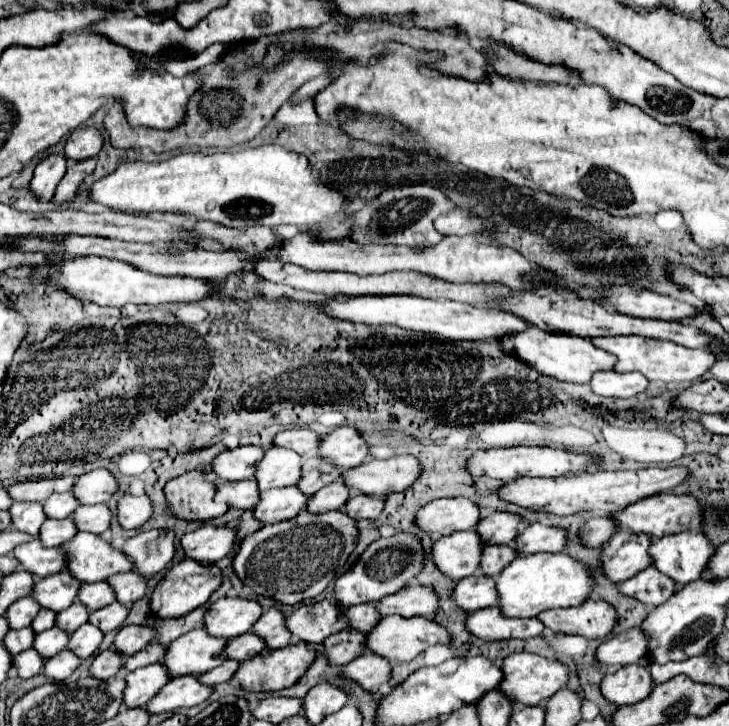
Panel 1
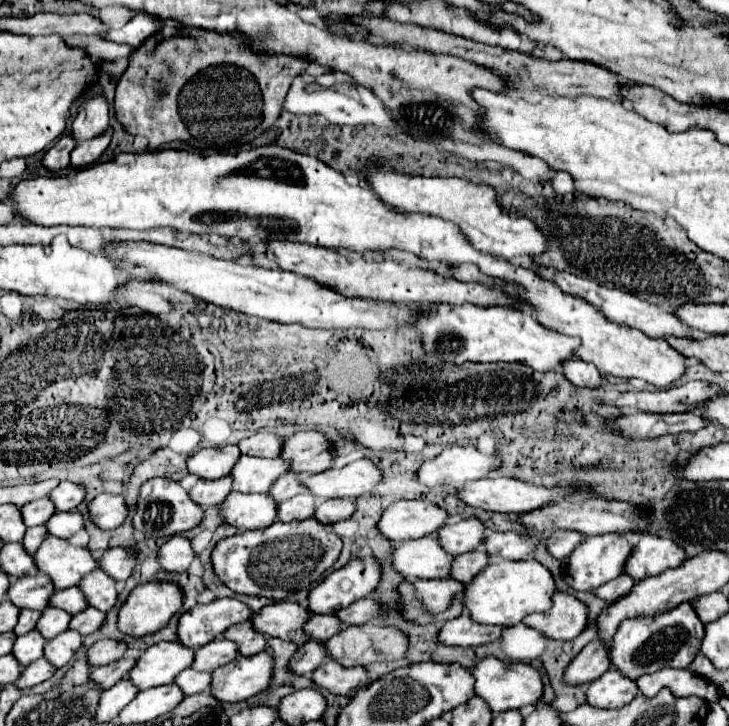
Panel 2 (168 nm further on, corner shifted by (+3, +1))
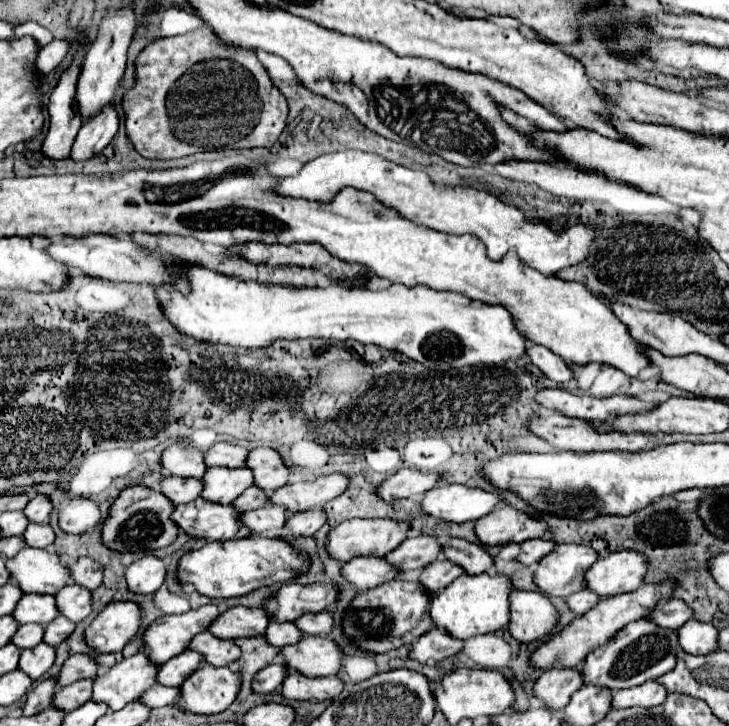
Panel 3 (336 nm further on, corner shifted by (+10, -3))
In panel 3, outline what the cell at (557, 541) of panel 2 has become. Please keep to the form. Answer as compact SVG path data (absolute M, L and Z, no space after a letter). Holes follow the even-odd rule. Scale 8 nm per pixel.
M528 539L522 543L522 551L518 555L518 561L532 567L532 565L540 563L548 553L552 553L554 547L556 547L556 543L548 541L548 539Z

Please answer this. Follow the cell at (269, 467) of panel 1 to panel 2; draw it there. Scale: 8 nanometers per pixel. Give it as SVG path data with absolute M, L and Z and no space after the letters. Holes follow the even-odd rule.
M241 455L235 463L233 491L239 493L267 493L273 481L289 471L289 463L283 459L253 459L249 455Z

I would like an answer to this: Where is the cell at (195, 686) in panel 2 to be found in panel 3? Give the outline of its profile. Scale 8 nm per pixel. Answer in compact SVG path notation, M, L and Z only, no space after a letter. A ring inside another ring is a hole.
M156 685L154 689L146 691L146 695L142 697L142 701L148 707L164 707L164 705L176 705L180 699L180 687L164 687L164 685Z

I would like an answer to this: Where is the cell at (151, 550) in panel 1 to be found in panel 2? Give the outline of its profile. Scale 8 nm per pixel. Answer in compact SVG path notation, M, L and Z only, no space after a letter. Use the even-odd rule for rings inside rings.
M115 547L115 549L109 549L105 551L99 559L99 569L105 571L111 579L115 579L119 585L123 585L127 581L127 577L133 573L133 567L135 567L135 557L129 555L127 549L121 549L121 547Z

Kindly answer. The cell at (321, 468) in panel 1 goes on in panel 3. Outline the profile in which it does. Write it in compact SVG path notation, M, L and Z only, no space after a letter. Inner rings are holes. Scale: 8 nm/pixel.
M254 485L254 487L248 487L248 489L234 501L234 507L238 507L240 511L250 511L250 509L266 507L268 503L270 503L268 493Z

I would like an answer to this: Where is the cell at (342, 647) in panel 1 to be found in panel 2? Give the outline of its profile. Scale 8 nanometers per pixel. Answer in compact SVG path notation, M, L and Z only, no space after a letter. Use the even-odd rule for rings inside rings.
M309 641L309 643L299 643L297 653L289 661L289 671L295 675L305 675L309 677L317 665L327 657L327 651L321 641Z

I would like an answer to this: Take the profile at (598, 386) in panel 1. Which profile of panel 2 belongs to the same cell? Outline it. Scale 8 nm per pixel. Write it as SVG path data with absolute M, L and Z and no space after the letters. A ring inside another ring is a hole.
M569 357L565 359L565 363L561 363L561 369L563 369L563 375L577 387L599 389L603 385L601 373L597 371L597 367L593 367L593 363L585 363L581 359Z

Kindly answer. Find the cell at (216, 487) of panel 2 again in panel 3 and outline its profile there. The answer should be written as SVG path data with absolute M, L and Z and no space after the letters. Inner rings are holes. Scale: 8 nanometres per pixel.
M164 477L162 483L162 493L174 503L174 505L182 505L182 503L190 503L194 499L198 499L204 491L204 483L200 479L184 479L184 477Z

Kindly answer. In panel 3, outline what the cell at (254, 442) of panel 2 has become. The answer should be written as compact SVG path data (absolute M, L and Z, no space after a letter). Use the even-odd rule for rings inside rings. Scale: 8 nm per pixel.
M220 441L204 453L204 459L206 463L210 463L210 467L244 467L248 453L250 449L238 443Z

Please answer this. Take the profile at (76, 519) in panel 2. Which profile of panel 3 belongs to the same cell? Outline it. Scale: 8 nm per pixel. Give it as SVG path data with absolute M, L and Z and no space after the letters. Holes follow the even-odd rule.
M30 523L22 537L24 537L26 545L30 545L30 547L48 547L56 539L54 531L48 523L46 525L44 523Z

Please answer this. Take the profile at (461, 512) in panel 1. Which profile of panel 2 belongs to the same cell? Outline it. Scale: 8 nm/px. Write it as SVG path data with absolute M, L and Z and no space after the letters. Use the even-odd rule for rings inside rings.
M397 501L381 515L377 531L391 541L407 541L433 535L447 513L429 501Z

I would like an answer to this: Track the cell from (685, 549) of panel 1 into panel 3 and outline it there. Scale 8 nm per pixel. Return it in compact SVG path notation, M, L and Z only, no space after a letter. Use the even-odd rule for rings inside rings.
M616 551L598 559L586 573L588 589L602 599L618 593L636 591L648 573L650 561L642 551Z

